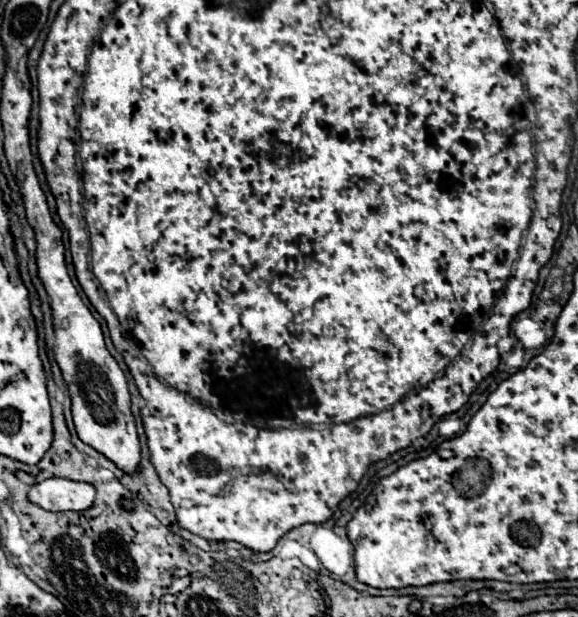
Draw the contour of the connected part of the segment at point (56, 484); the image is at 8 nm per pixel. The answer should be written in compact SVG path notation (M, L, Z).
M50 478L33 485L28 498L47 511L85 511L95 503L95 487L85 481Z

